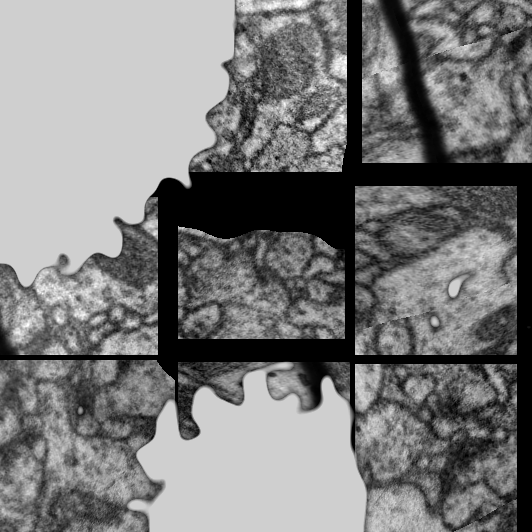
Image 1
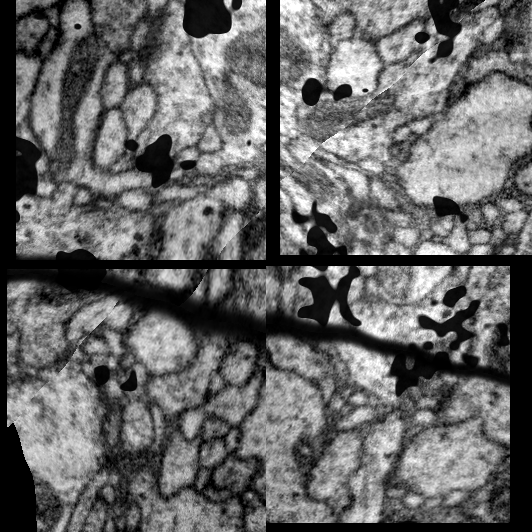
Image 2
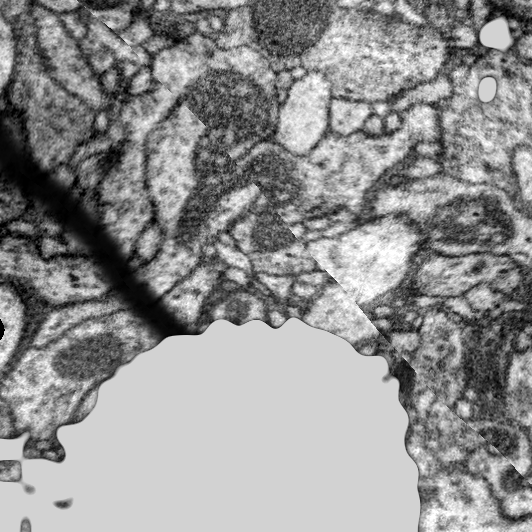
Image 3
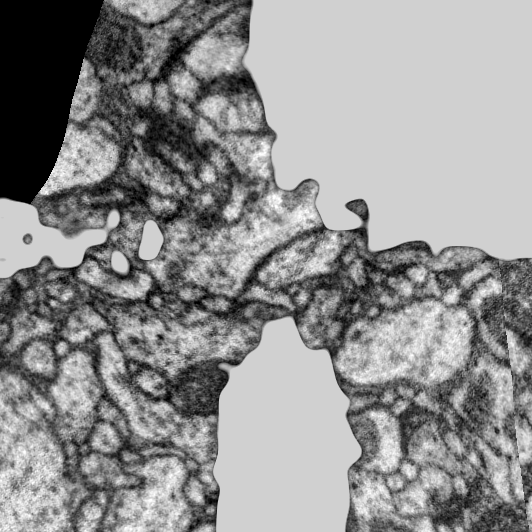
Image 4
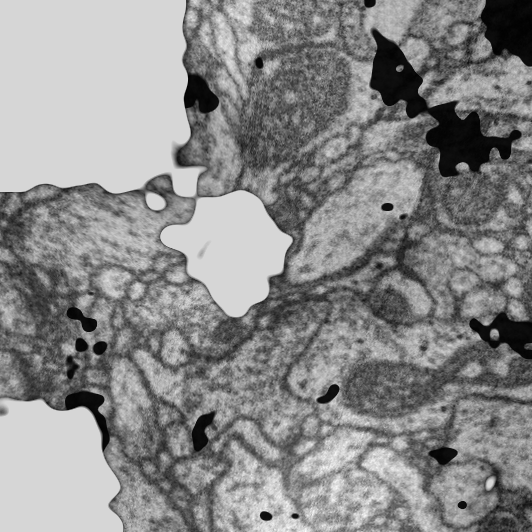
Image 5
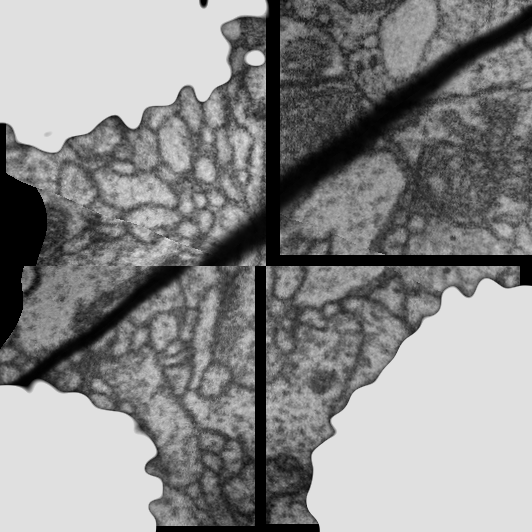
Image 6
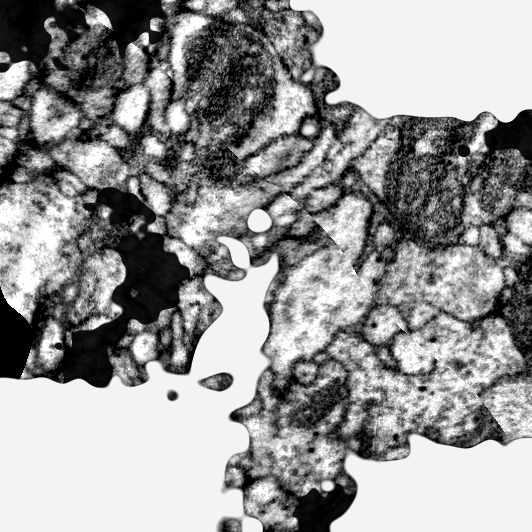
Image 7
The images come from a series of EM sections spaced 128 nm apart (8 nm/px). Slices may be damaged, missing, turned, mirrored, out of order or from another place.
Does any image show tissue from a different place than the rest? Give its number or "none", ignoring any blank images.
none

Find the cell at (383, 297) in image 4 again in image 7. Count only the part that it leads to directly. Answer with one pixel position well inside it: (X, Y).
(324, 199)

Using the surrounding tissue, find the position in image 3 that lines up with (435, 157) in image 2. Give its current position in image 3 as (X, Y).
(341, 257)

